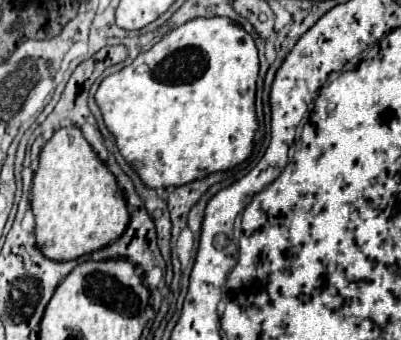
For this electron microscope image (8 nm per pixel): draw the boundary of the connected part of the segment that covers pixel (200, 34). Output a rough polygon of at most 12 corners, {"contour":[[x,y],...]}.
{"contour":[[165,34],[95,92],[149,188],[241,164],[253,38]]}

